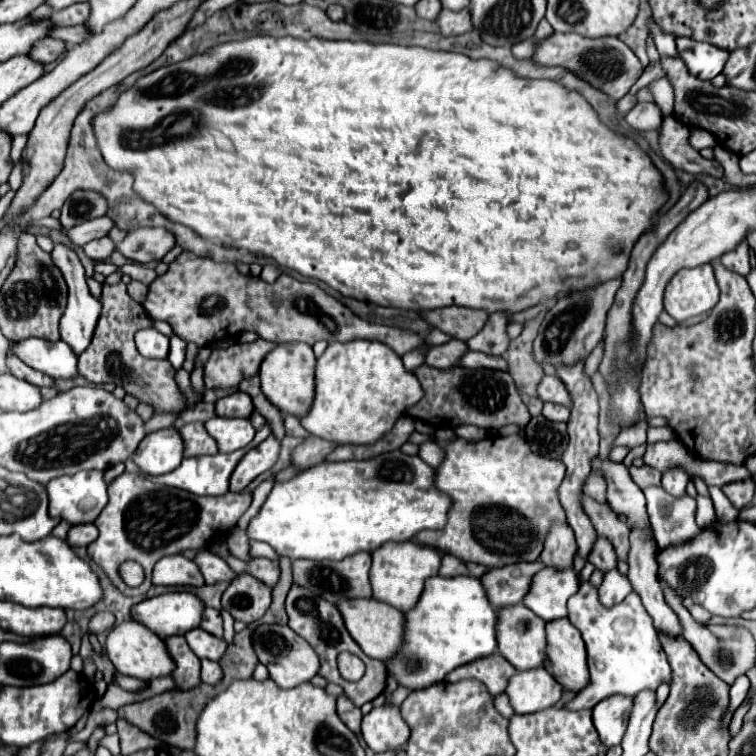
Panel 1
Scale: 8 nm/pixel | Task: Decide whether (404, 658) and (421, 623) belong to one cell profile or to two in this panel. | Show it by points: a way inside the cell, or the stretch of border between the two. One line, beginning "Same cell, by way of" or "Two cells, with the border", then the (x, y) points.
Same cell, by way of (414, 640)

